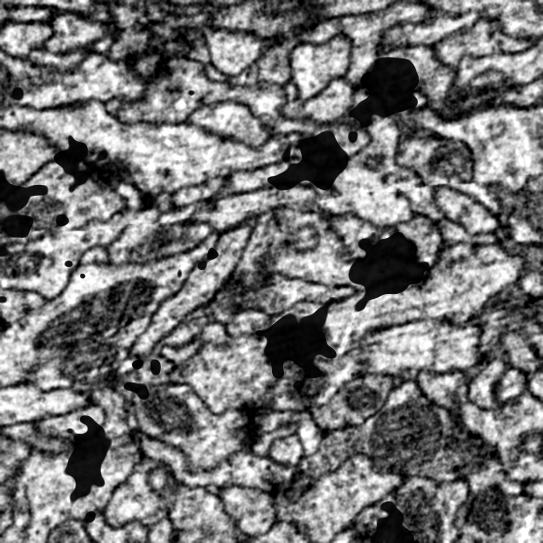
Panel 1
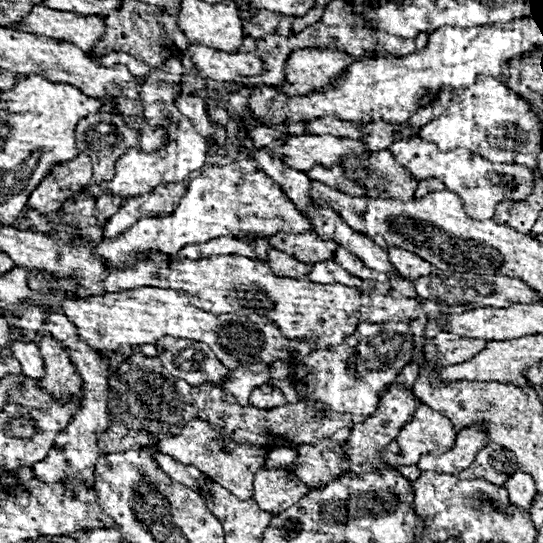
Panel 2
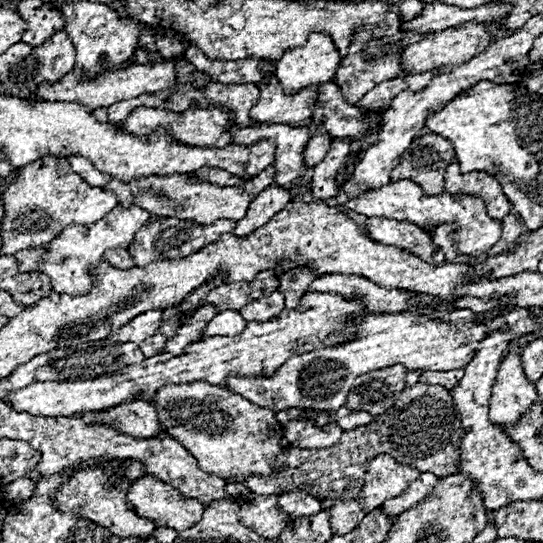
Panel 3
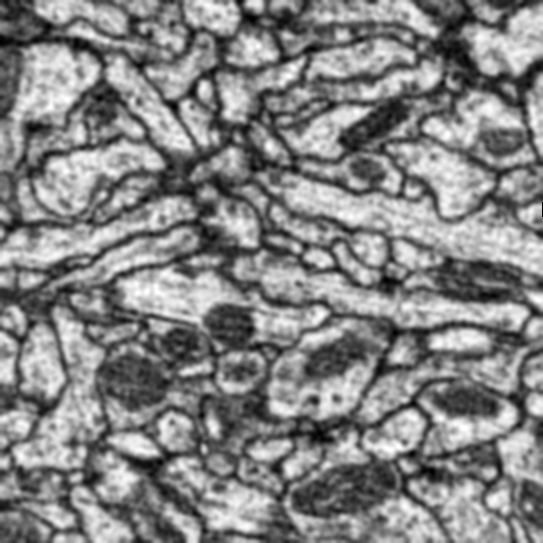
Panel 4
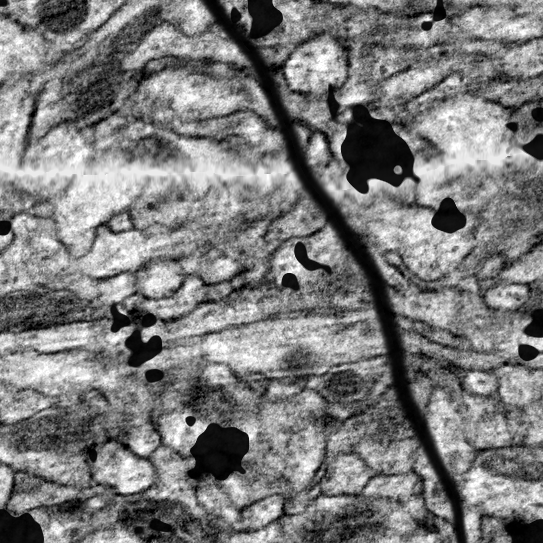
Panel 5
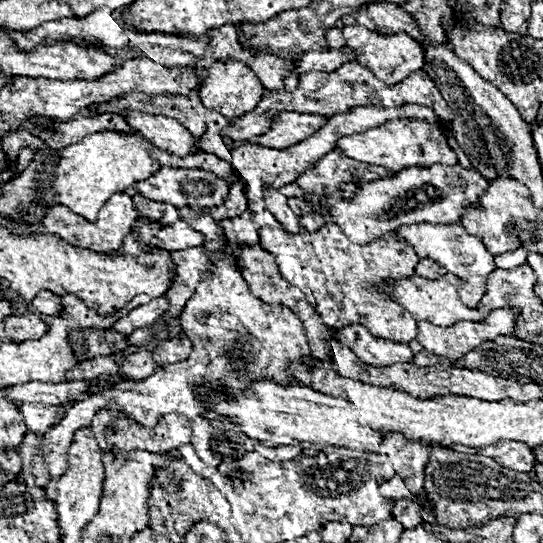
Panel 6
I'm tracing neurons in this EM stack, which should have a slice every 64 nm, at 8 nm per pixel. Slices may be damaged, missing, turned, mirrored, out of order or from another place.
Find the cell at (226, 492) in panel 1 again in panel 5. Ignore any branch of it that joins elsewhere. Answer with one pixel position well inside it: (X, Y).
(214, 502)

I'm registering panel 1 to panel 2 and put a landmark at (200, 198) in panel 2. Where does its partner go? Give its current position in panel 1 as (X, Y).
(326, 241)

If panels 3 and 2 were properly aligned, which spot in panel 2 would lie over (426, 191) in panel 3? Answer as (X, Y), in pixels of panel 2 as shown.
(111, 170)

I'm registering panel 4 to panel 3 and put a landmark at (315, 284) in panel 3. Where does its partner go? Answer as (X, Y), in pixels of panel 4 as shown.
(226, 228)

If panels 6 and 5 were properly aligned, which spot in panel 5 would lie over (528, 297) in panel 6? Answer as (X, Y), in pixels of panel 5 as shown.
(17, 245)

